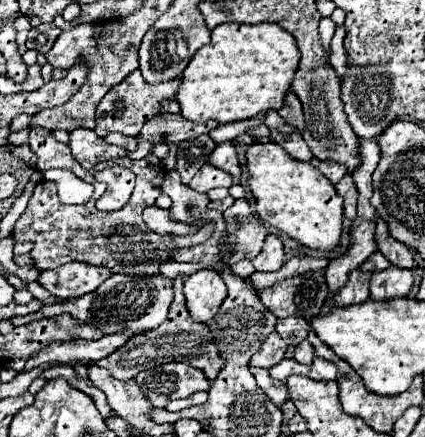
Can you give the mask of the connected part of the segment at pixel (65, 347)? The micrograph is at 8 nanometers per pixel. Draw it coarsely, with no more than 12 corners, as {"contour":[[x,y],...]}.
{"contour":[[138,331],[98,341],[56,341],[36,351],[24,371],[46,363],[100,361]]}

